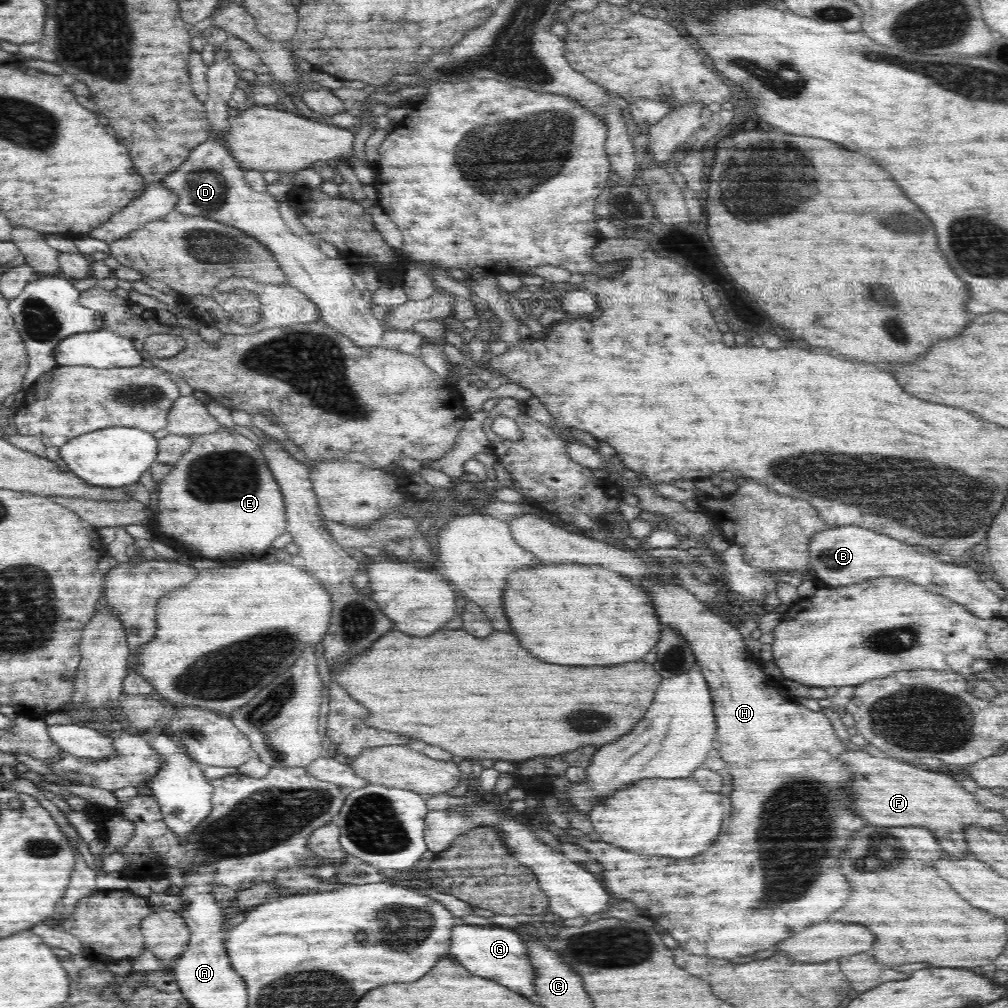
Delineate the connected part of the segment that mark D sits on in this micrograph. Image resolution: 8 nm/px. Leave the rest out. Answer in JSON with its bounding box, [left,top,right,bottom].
[162,134,385,349]

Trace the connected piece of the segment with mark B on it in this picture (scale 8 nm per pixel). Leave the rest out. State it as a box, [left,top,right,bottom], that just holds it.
[808,525,1002,619]

